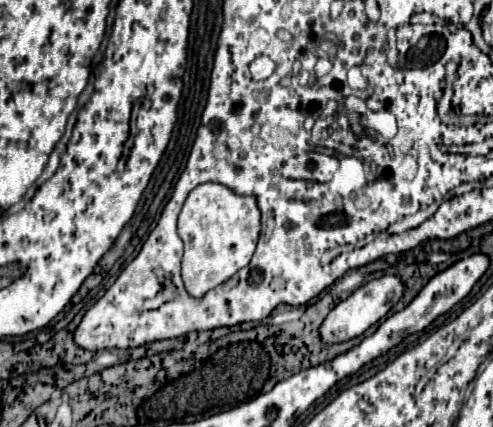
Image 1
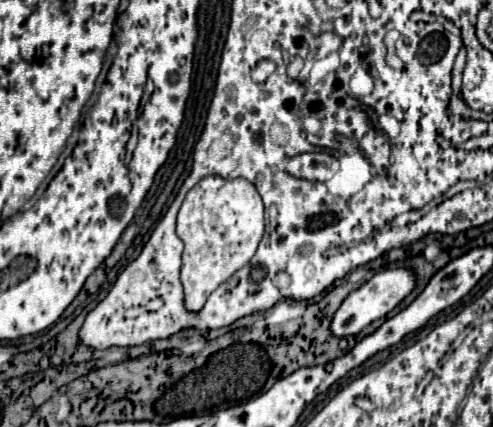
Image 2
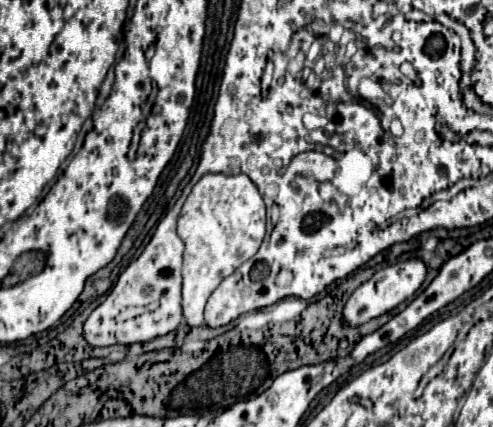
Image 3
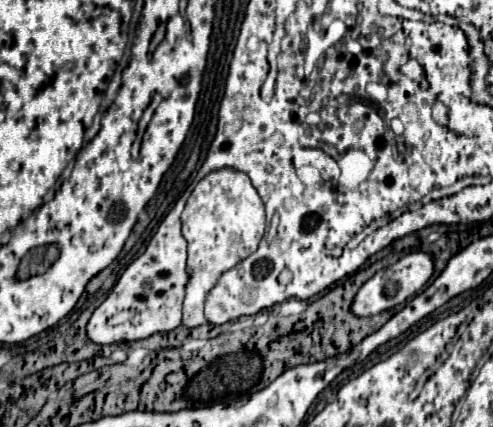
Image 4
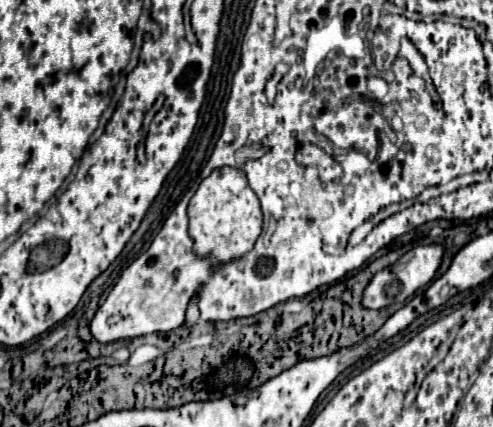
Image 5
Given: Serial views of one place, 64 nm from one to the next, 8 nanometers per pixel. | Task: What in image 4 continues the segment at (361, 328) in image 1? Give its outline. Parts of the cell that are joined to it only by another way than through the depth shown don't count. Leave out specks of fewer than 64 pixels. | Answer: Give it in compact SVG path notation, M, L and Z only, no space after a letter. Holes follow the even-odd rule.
M426 252L406 254L396 264L392 264L388 268L382 268L368 282L362 284L360 292L356 292L356 300L352 300L352 314L354 316L374 316L374 314L380 314L388 308L394 308L394 306L406 302L428 282L432 272L434 272L432 256L428 256Z

